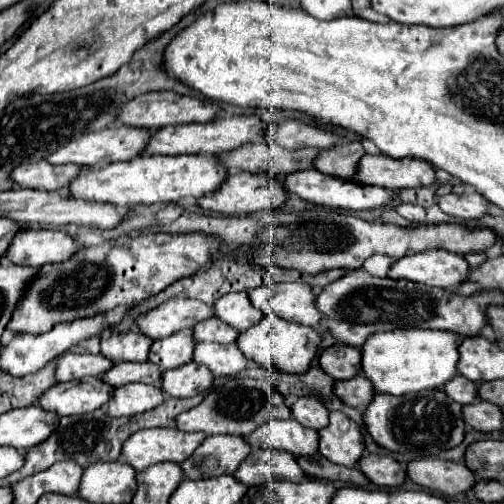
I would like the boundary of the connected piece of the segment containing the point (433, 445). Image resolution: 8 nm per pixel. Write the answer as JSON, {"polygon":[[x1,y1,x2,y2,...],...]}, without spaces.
{"polygon":[[421,391,409,395,383,395,377,393,363,413,369,435,377,445,393,453,415,453,419,457,433,457,439,451,453,449,465,439,463,405,449,399,445,391]]}

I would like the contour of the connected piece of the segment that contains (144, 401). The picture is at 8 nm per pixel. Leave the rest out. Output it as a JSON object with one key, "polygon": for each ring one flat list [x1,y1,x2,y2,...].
{"polygon":[[129,383,117,387,111,401,107,403,107,413,113,417,133,417,137,413,151,411,165,401,161,387,145,383]]}

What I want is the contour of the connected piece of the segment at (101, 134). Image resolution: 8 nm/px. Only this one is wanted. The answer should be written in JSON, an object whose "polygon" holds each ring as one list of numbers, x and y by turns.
{"polygon":[[112,123,109,127,101,131,89,132,89,135,83,135,81,139,73,139,67,145,59,147,53,155,49,155,49,163,77,163,85,167,101,167,103,163,115,163,115,161,125,161,141,155,145,147,149,145,151,131,139,129,139,127,129,127,129,125,117,125]]}

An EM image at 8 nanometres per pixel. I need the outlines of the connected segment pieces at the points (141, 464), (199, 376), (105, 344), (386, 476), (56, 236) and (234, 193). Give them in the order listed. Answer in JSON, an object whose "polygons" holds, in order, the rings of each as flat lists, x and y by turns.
{"polygons":[[[141,429,123,445,123,455,135,471,143,471,155,463,183,463,205,441,205,433,189,433,181,429]],[[191,361,177,369,169,369,163,375,163,391,169,397,193,397,213,385,213,373,207,367]],[[141,331,113,333,109,339,101,339,101,353,113,363,119,361,147,361,153,339]],[[365,453,359,461,359,467,365,471,365,475,369,475,369,481,379,487,399,487,407,479,405,467,393,457]],[[39,229,19,233,13,239,5,257,15,265,41,267,47,263,63,263,71,259,77,251,81,251,81,245,67,231]],[[231,173,229,179,219,187,219,191,215,191,213,195,205,195,199,201,199,207,209,209,209,211,217,211,221,215,247,215,247,213,255,213,255,211,265,211,265,209,277,209,281,207,289,197,289,191,285,189,281,179,269,179,267,175,261,173]]]}

